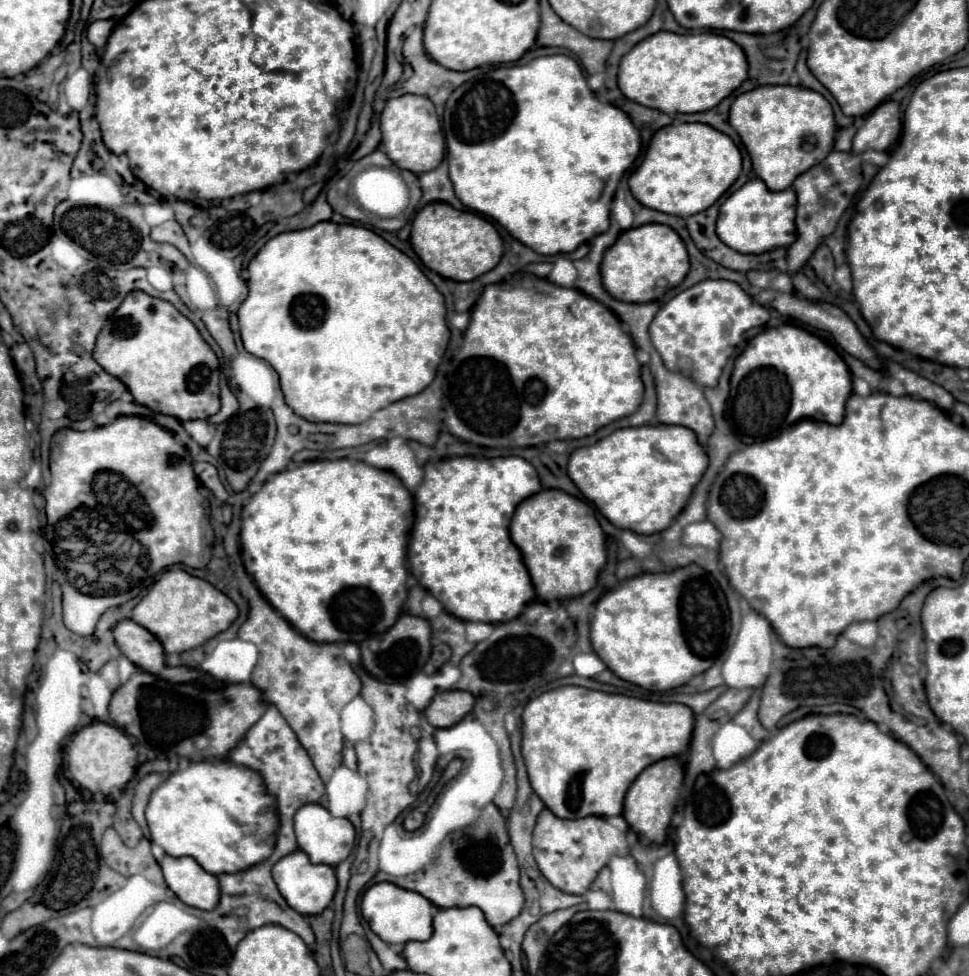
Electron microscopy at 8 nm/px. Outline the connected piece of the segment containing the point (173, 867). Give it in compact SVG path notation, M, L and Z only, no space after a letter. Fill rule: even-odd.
M165 855L161 861L165 883L187 905L211 911L217 907L221 891L217 877L207 873L193 857Z

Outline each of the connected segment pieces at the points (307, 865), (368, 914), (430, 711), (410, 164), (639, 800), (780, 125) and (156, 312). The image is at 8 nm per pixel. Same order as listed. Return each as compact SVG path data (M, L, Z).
M297 849L295 853L289 853L287 857L283 857L281 861L275 863L273 879L275 879L281 895L289 903L289 907L293 907L295 911L299 911L303 915L317 915L317 913L325 911L325 907L331 903L331 899L337 891L335 869L331 865L311 863L307 853L303 853L301 849Z
M375 883L369 887L361 901L361 913L373 933L385 943L405 945L407 941L427 941L433 933L433 903L417 891L403 889L395 883Z
M439 691L423 709L423 717L433 727L451 727L461 721L475 705L475 697L467 691Z
M403 95L389 99L381 113L381 149L399 169L409 169L413 173L433 171L445 157L445 139L431 99L421 95Z
M675 757L669 759L661 759L653 765L649 765L629 787L625 801L623 801L623 817L629 825L631 831L635 831L639 837L661 845L665 843L667 837L667 827L671 823L673 811L675 811L675 803L679 797L679 787L683 783L683 769L679 765L679 761Z
M761 85L741 93L731 105L729 123L747 147L755 173L771 191L789 189L795 177L823 161L833 149L837 129L831 103L813 89L793 85Z
M133 291L125 297L121 307L113 313L111 323L101 329L95 345L97 363L119 381L127 385L137 403L147 405L149 409L177 417L179 421L191 419L209 419L221 407L219 403L219 359L215 351L199 335L197 327L183 317L169 301L155 299L143 291Z

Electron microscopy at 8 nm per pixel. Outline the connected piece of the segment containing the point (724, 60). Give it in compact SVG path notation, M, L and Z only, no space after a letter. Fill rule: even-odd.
M659 31L639 41L619 65L621 93L645 107L663 113L699 113L713 109L721 99L735 91L747 79L747 57L729 37L703 31L679 35Z

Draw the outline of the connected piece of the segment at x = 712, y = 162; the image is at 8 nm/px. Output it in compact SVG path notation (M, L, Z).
M667 125L653 135L641 165L629 177L629 189L645 207L685 219L709 209L735 183L741 163L741 151L733 139L711 125Z

